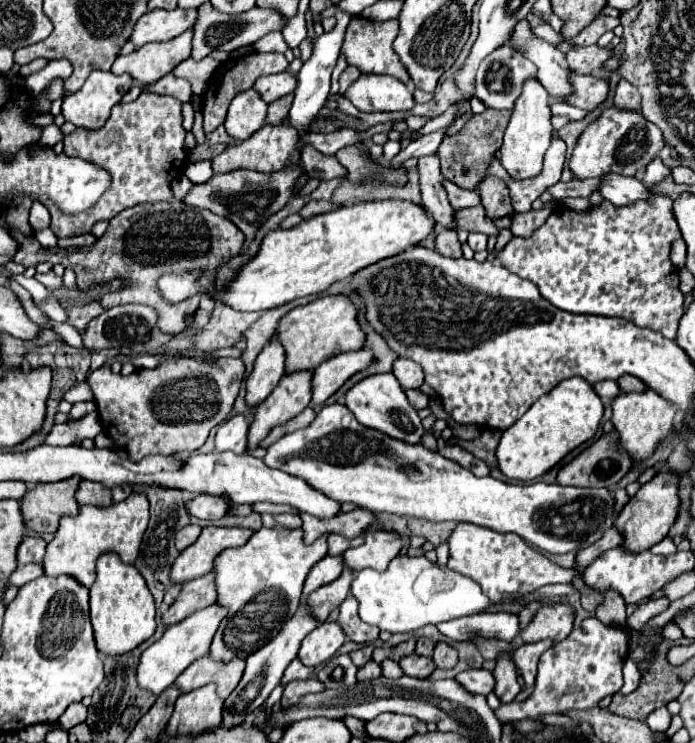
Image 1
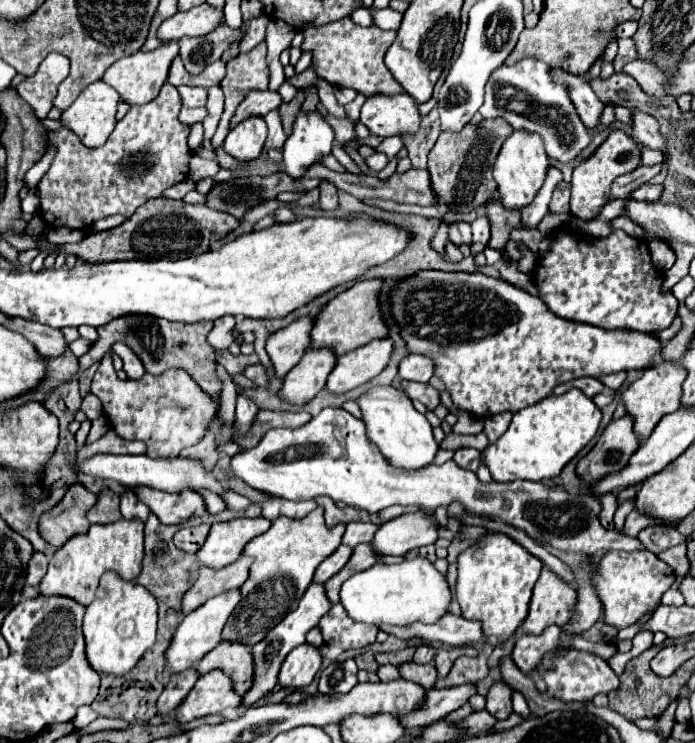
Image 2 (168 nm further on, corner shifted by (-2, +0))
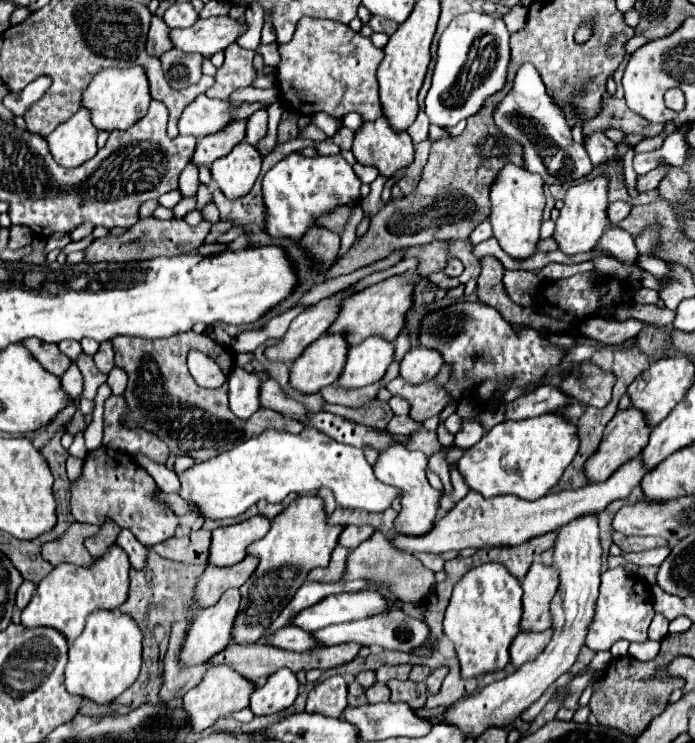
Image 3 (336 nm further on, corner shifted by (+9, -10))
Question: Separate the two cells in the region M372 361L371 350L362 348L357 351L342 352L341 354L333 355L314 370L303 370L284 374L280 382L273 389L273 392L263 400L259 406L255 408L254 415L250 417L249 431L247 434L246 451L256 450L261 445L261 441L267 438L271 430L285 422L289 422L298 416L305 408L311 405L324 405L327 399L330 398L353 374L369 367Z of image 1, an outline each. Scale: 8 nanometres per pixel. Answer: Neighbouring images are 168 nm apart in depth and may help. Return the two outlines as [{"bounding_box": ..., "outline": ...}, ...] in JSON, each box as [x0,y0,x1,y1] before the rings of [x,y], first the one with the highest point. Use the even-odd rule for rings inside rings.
[{"bounding_box":[310,348,372,405],"outline":[[[362,348],[357,351],[342,352],[333,355],[320,366],[312,370],[310,393],[311,405],[324,405],[353,374],[369,367],[372,361],[371,350]]]},{"bounding_box":[246,370,312,451],"outline":[[[312,370],[284,374],[273,392],[255,408],[250,417],[246,451],[256,450],[271,430],[298,416],[311,406]]]}]

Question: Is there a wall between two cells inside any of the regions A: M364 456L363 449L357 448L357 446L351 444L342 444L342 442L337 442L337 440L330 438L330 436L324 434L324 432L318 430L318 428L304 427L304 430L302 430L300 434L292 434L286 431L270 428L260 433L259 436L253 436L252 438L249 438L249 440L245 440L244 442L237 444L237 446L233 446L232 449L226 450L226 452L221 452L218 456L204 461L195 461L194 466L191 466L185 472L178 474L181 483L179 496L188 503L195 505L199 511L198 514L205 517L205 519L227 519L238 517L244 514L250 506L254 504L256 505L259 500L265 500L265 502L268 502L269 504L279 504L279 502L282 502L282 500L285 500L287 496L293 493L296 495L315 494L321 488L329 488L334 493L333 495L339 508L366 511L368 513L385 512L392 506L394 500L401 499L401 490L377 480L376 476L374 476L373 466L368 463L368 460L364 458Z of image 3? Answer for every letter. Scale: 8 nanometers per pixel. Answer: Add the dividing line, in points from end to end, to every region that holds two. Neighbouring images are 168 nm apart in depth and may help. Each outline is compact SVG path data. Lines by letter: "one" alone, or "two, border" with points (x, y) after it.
A: one

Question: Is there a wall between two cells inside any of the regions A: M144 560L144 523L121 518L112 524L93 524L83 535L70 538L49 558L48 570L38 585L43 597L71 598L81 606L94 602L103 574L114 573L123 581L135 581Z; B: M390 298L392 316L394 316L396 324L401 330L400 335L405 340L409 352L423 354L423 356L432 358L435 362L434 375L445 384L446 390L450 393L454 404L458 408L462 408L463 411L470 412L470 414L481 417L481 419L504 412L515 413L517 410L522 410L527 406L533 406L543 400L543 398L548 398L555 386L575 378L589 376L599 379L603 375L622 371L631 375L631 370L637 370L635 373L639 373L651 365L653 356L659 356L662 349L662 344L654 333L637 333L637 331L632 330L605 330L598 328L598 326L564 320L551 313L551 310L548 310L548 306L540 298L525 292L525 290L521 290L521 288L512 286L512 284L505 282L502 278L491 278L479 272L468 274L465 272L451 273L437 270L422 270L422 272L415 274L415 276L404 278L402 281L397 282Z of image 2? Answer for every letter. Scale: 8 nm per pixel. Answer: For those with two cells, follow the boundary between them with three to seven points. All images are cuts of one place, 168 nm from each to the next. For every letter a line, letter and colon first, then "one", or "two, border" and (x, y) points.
A: one
B: one

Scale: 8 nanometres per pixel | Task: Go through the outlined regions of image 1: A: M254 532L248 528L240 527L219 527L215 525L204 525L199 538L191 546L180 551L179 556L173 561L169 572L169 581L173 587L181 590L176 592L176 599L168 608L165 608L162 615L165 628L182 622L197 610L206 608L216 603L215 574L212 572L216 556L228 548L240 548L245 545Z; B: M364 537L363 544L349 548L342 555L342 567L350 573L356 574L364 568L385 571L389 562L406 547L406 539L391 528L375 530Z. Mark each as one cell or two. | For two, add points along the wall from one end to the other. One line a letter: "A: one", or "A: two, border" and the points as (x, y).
A: two, border (211, 571), (189, 579), (178, 587)
B: one

